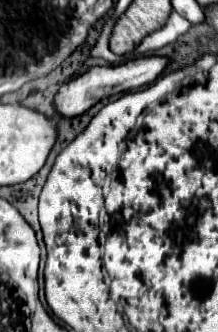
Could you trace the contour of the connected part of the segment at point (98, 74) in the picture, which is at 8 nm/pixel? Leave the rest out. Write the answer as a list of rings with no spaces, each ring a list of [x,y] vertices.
[[[151,56],[151,58],[135,58],[129,60],[125,64],[119,66],[93,66],[87,72],[83,72],[81,76],[65,82],[59,92],[53,98],[53,108],[59,116],[63,118],[77,118],[81,114],[85,114],[89,108],[93,108],[101,98],[109,98],[113,94],[121,94],[121,92],[129,92],[141,86],[149,86],[167,66],[167,58],[161,56]]]

